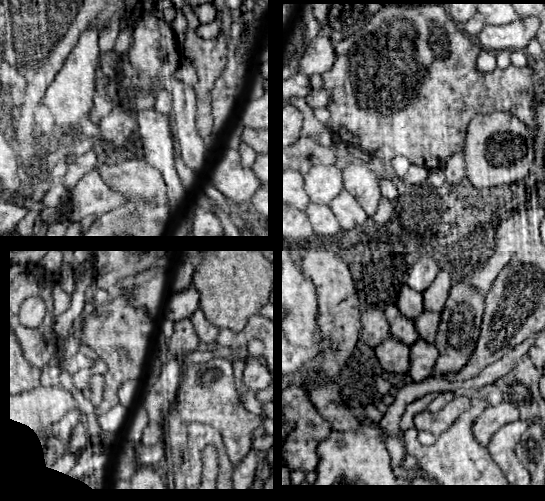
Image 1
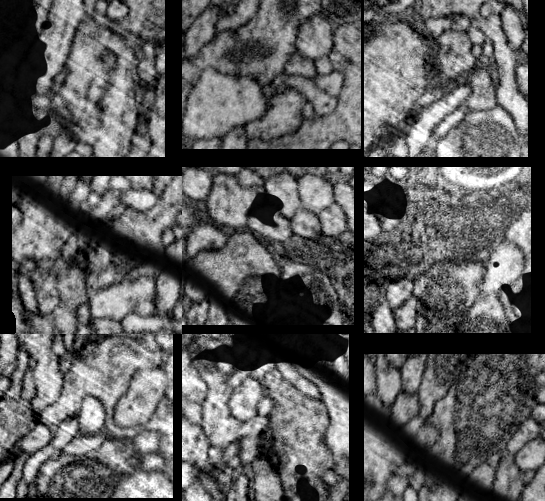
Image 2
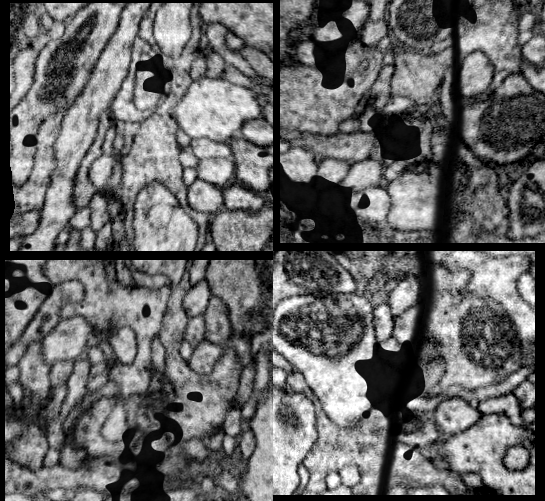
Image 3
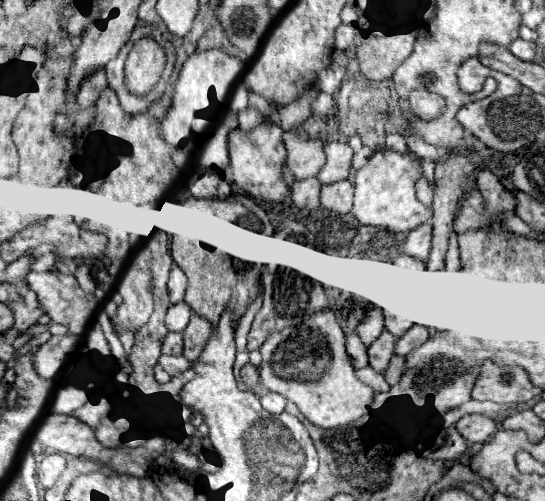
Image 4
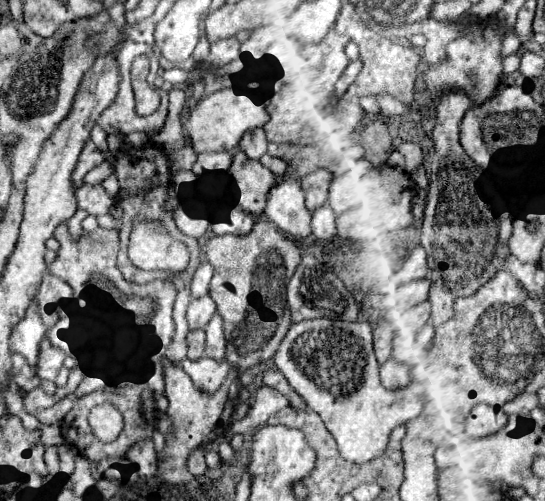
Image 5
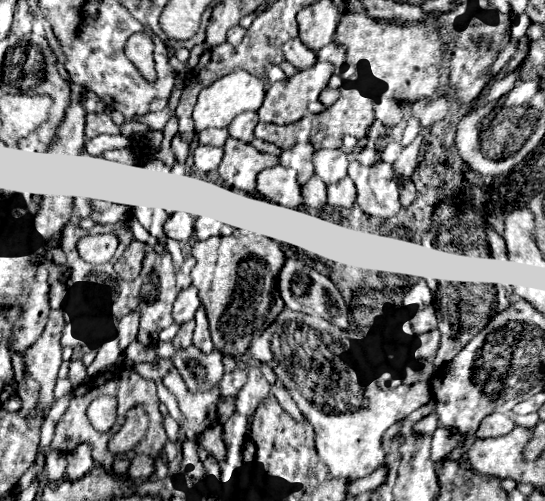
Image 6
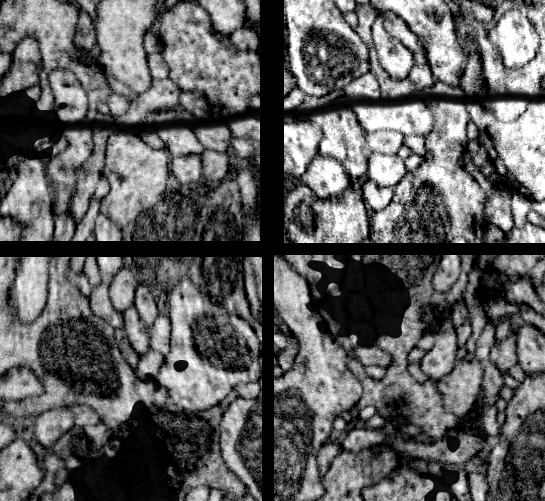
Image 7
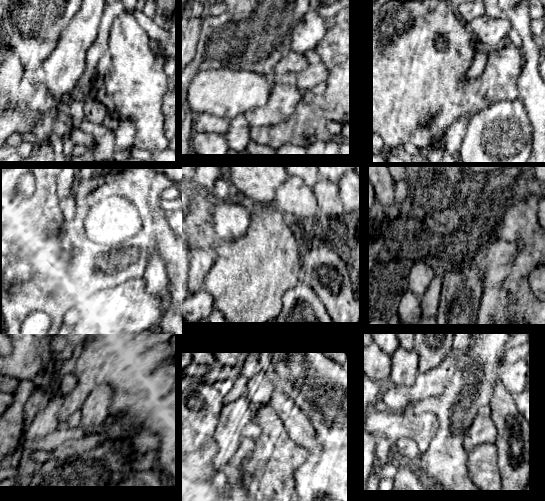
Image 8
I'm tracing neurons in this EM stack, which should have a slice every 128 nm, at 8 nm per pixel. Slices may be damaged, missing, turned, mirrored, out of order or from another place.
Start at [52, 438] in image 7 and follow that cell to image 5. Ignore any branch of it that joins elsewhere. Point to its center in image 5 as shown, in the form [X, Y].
[485, 421]

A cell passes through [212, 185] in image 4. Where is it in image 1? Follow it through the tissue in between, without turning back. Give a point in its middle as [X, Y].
[207, 226]

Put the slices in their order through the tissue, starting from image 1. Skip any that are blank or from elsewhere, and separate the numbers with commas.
1, 8, 2, 6, 5, 3, 4, 7

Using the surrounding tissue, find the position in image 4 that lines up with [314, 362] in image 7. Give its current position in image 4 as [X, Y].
[217, 375]

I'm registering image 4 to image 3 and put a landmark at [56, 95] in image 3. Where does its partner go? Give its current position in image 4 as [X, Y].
[43, 76]

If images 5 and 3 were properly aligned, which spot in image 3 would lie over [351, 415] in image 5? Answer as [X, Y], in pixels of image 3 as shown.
[343, 393]

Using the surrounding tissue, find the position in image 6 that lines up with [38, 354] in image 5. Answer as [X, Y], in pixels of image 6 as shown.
[37, 361]

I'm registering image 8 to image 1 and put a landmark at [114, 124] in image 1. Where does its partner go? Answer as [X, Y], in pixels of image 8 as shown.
[91, 120]

